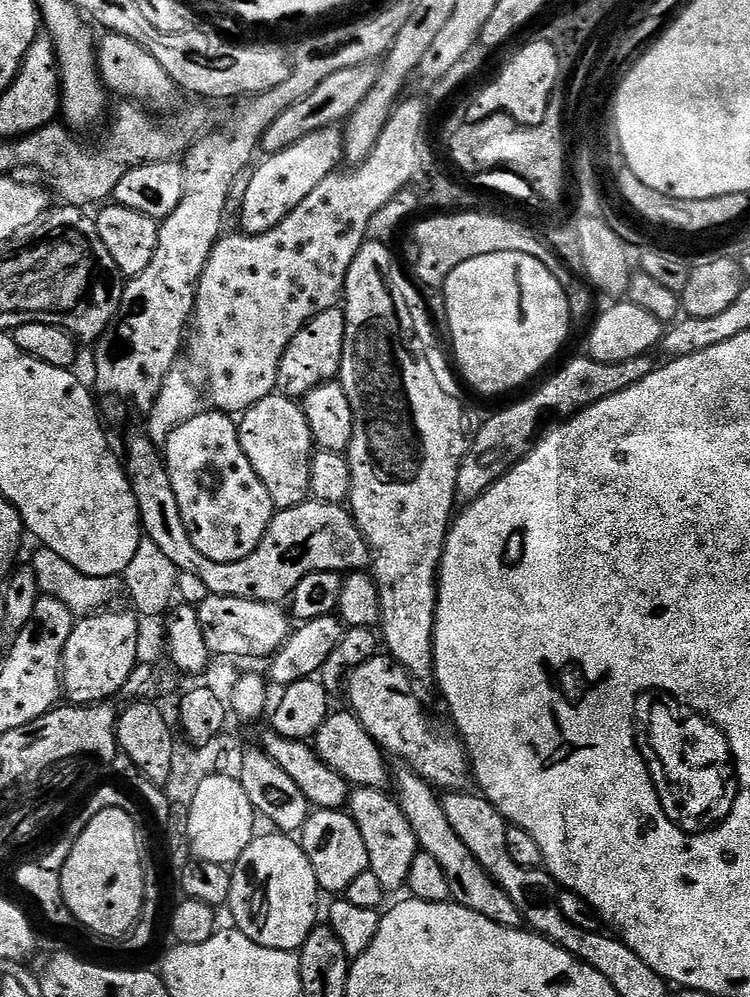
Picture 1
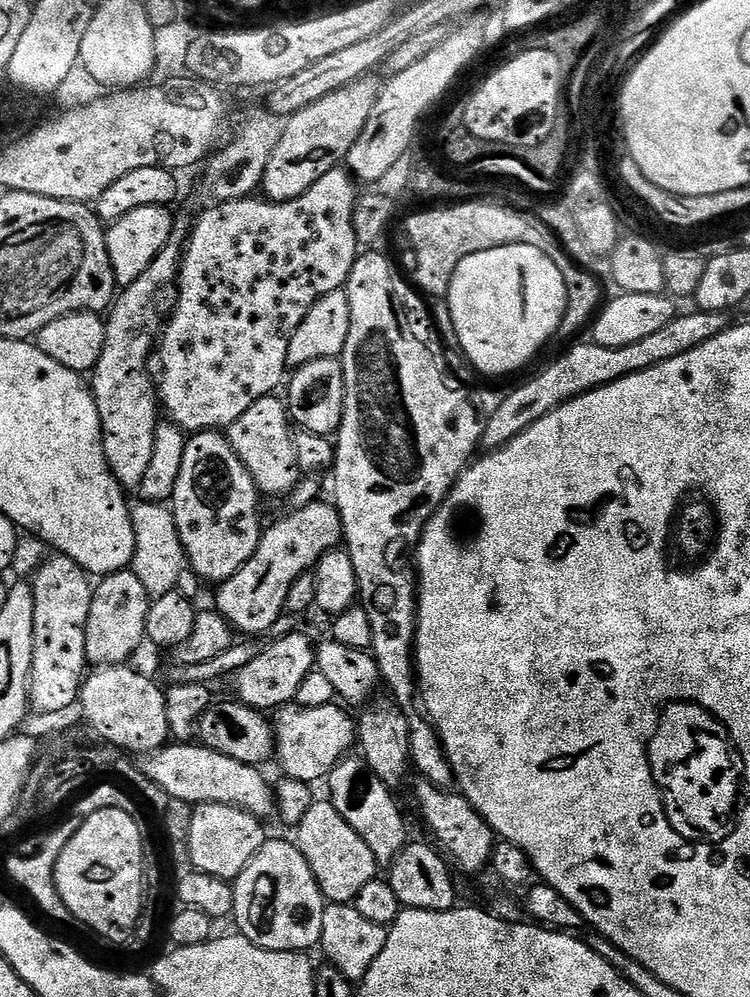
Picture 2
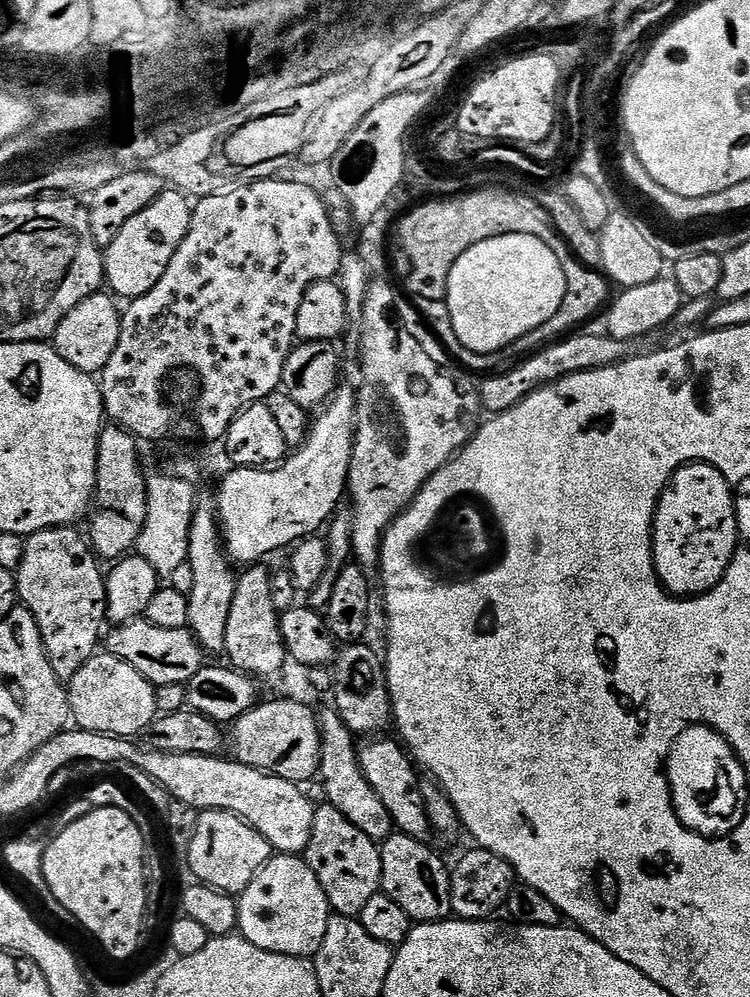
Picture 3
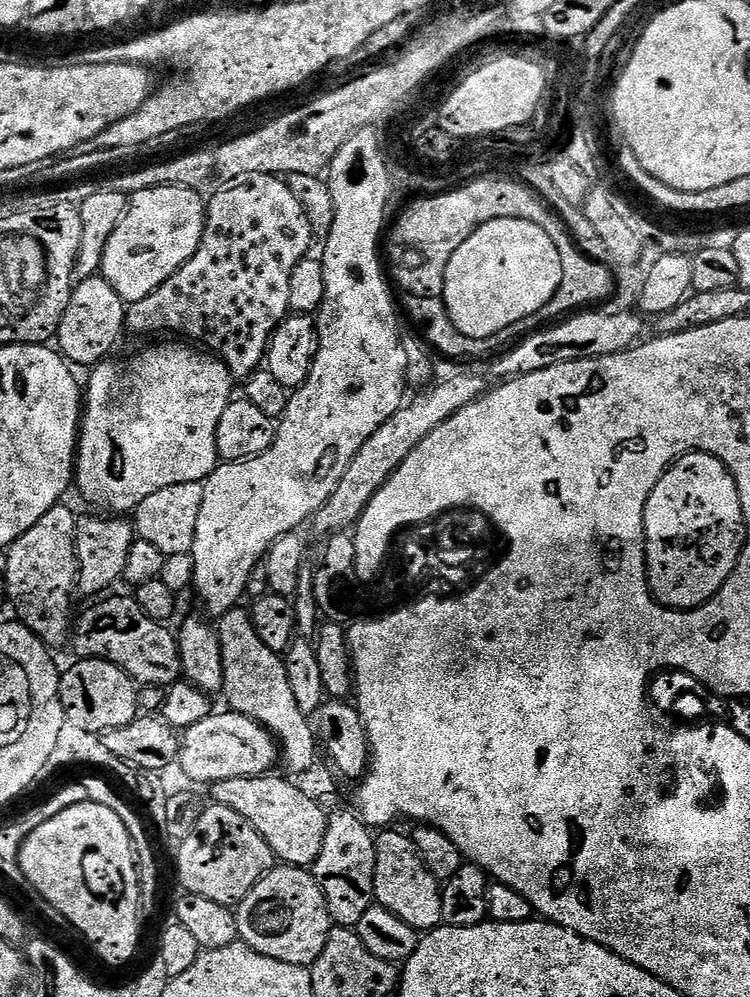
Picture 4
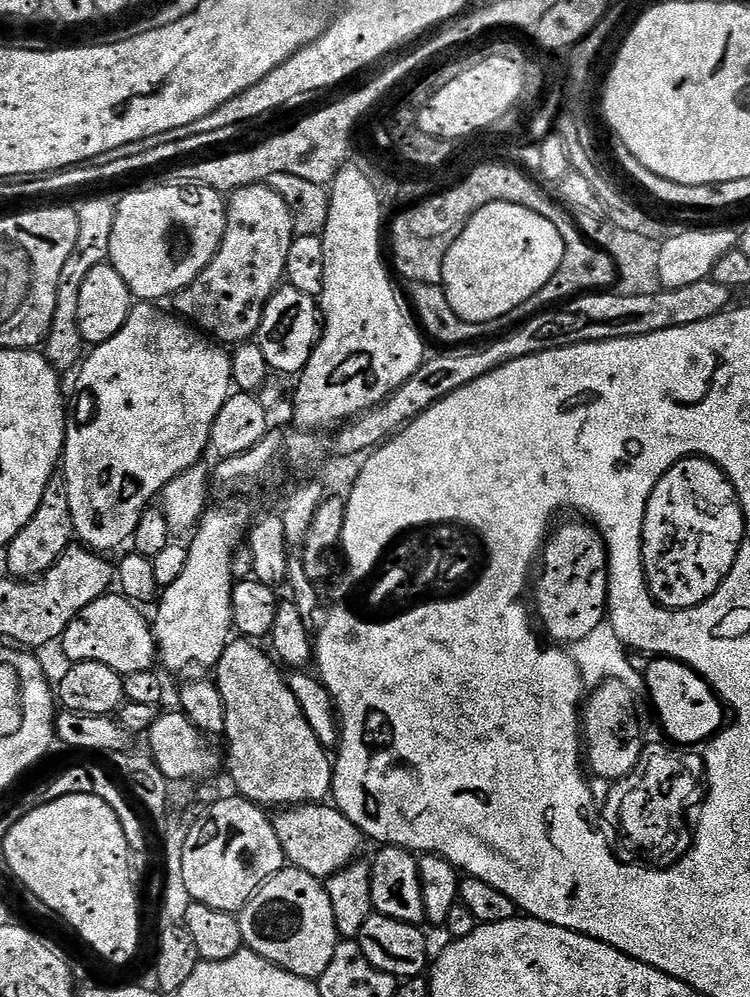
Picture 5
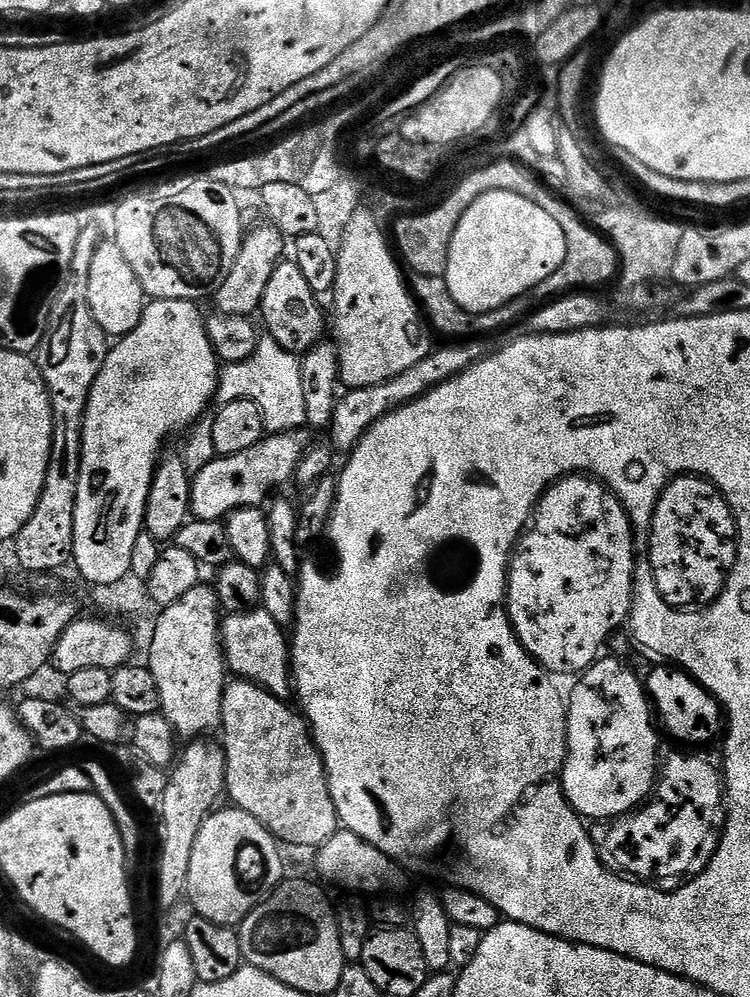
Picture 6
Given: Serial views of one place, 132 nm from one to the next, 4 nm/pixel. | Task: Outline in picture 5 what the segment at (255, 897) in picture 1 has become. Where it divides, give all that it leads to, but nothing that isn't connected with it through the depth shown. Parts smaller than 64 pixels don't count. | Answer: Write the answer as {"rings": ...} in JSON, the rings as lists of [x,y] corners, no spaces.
{"rings":[[[285,866],[277,876],[267,880],[258,889],[249,904],[240,909],[238,919],[247,951],[257,952],[271,964],[307,980],[319,981],[320,976],[326,974],[326,966],[330,966],[330,958],[334,958],[338,933],[334,922],[334,906],[330,906],[328,889],[315,876]]]}

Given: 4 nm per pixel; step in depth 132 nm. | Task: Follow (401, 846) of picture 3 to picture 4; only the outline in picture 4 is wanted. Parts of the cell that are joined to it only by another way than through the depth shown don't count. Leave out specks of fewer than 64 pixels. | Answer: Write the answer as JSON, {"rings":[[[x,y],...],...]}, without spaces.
{"rings":[[[384,830],[376,836],[376,865],[374,866],[374,890],[376,903],[390,910],[402,922],[415,928],[421,934],[427,934],[433,928],[441,927],[442,884],[426,866],[418,846],[414,846],[411,835],[405,832]]]}

